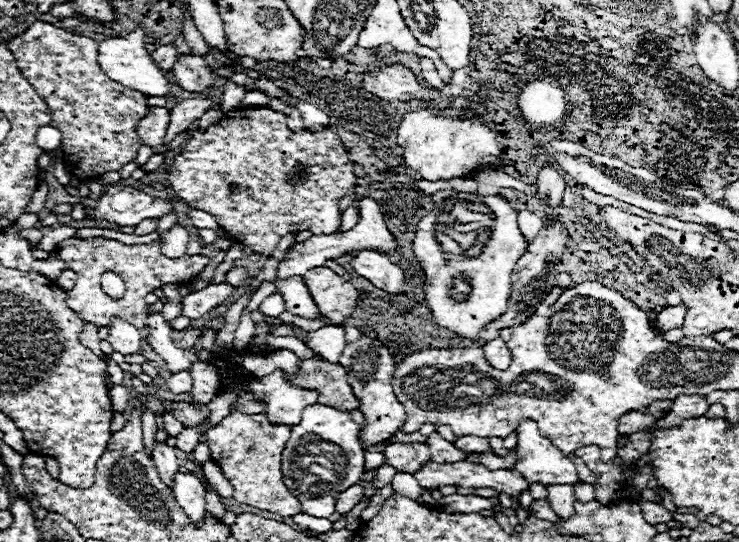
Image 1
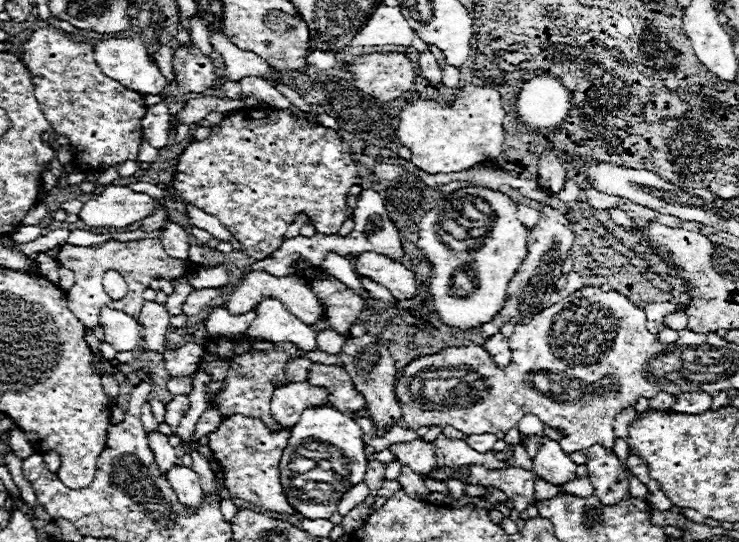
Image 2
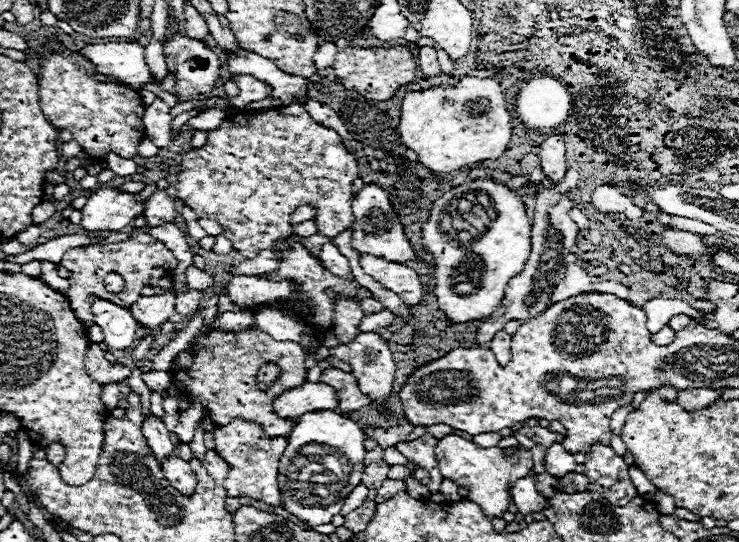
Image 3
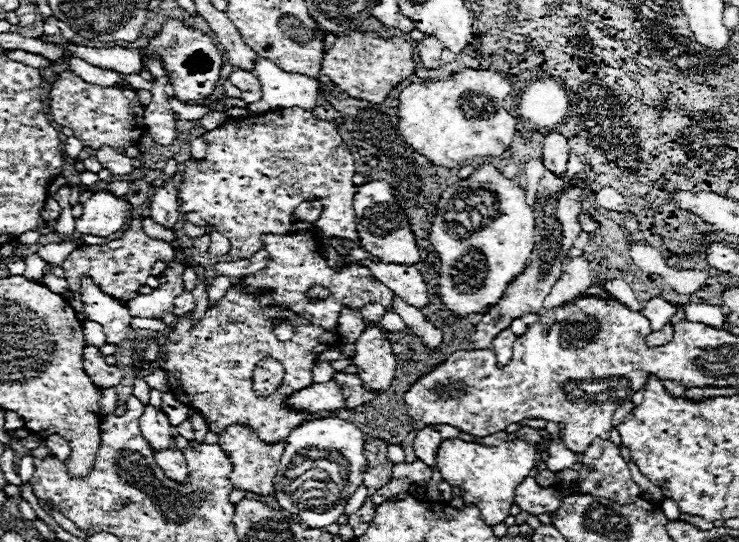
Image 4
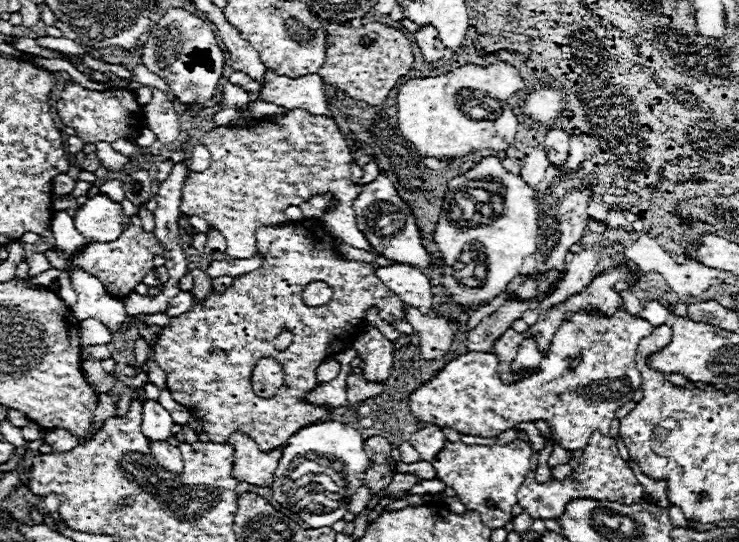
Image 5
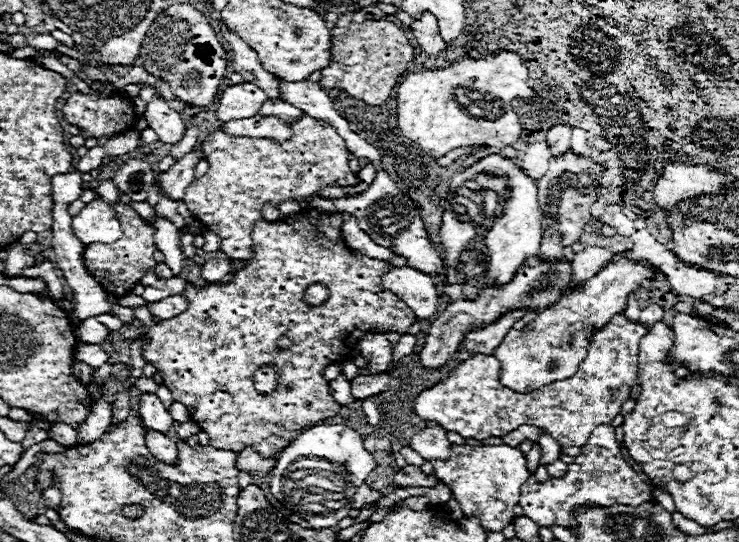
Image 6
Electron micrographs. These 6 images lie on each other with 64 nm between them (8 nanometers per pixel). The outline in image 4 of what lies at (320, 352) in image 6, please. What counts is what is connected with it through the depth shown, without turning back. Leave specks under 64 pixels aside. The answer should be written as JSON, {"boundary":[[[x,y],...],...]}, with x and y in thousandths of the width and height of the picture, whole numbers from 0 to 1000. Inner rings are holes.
{"boundary":[[[422,424],[390,428],[384,435],[363,432],[363,435],[357,435],[357,461],[365,472],[365,480],[363,480],[365,487],[363,487],[363,494],[327,513],[333,539],[327,539],[327,528],[314,528],[298,554],[284,561],[284,568],[276,576],[276,587],[268,594],[260,587],[260,579],[244,583],[238,590],[238,598],[230,605],[230,613],[225,616],[225,631],[217,638],[217,657],[225,657],[222,686],[227,694],[230,723],[238,731],[238,738],[268,756],[276,768],[276,775],[281,779],[284,797],[298,801],[298,797],[303,797],[303,790],[309,790],[314,782],[327,782],[333,790],[341,790],[355,815],[373,819],[373,815],[387,815],[392,797],[398,790],[403,790],[411,775],[425,771],[425,764],[419,764],[419,760],[401,760],[401,756],[390,753],[387,738],[392,727],[398,727],[409,716],[417,716],[422,708],[422,679],[428,675],[430,657],[438,646],[460,635],[460,627],[457,627],[460,624],[460,616],[457,616],[460,572],[463,568],[487,572],[498,557],[512,557],[522,568],[522,576],[530,576],[533,542],[528,531],[522,531],[509,513],[503,513],[503,502],[498,502],[498,494],[493,494],[487,487],[468,487],[463,494],[449,494],[441,483],[436,439],[430,435],[428,424],[425,428]],[[428,524],[447,531],[444,554],[417,557],[414,539],[419,528],[428,528]],[[382,590],[390,590],[401,609],[398,627],[392,627],[392,631],[371,627],[371,598],[382,594]],[[363,657],[376,664],[384,675],[384,705],[371,727],[352,734],[341,720],[341,686],[344,686],[346,672]]]}

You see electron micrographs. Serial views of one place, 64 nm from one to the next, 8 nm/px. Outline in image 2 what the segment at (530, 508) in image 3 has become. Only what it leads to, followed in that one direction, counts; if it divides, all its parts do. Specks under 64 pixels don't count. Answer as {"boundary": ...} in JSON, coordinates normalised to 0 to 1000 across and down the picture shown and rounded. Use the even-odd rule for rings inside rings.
{"boundary":[[[650,860],[636,863],[636,893],[668,897],[677,900],[693,926],[701,945],[709,945],[717,930],[725,930],[723,919],[723,875],[706,863],[687,863],[679,871],[663,871]]]}

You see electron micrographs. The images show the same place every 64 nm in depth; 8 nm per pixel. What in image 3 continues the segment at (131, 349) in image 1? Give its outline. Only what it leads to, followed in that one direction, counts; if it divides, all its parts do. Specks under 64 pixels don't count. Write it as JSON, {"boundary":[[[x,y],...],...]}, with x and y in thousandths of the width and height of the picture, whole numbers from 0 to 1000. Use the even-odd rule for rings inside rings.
{"boundary":[[[127,554],[124,579],[127,579],[127,594],[141,613],[143,638],[157,646],[171,646],[181,635],[187,598],[171,568],[162,568],[146,554]]]}

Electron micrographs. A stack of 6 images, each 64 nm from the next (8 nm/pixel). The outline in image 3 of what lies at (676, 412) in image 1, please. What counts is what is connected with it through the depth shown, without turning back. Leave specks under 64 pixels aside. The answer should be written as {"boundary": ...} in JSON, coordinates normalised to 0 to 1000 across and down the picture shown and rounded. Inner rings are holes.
{"boundary":[[[920,720],[915,742],[926,753],[926,756],[947,756],[947,753],[955,753],[961,749],[972,731],[974,731],[977,720]]]}

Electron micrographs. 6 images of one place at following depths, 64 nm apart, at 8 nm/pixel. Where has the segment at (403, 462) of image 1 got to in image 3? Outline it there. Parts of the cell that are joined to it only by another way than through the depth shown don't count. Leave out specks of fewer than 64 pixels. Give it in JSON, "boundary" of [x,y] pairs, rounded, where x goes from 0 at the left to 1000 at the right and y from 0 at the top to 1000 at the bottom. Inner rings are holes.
{"boundary":[[[576,797],[574,804],[558,812],[558,815],[539,815],[536,827],[558,852],[558,856],[566,856],[571,860],[574,867],[582,871],[583,889],[579,895],[583,911],[594,908],[595,895],[601,882],[593,863],[593,852],[590,852],[590,819],[593,819],[593,808],[587,808],[582,797]]]}

